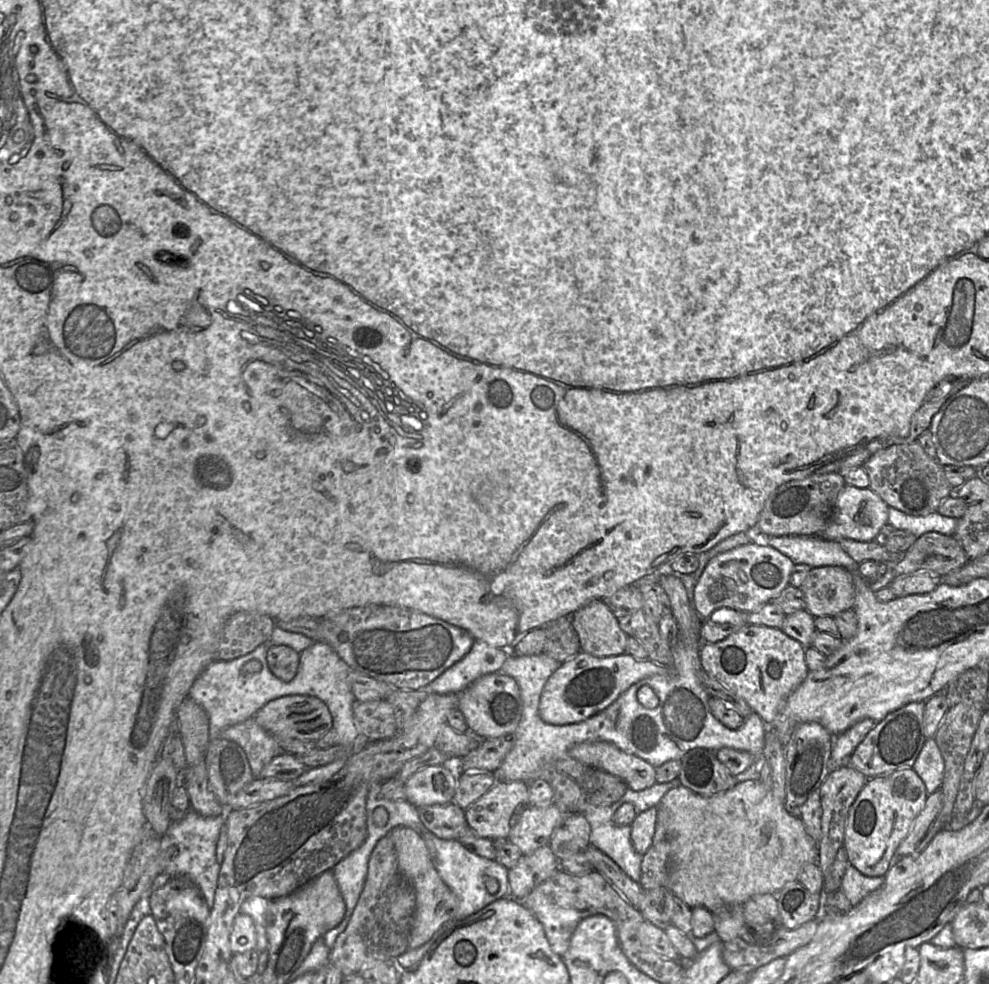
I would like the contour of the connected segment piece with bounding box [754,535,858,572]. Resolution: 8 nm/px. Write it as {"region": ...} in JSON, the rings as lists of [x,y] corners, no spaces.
{"region":[[[758,535],[757,544],[769,545],[789,557],[794,565],[807,564],[811,568],[839,566],[849,572],[858,569],[856,563],[836,541],[821,536]]]}

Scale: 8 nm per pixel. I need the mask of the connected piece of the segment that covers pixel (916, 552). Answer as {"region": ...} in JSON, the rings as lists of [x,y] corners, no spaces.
{"region":[[[928,532],[900,556],[899,562],[894,566],[894,578],[915,572],[944,576],[968,561],[966,552],[953,536]]]}

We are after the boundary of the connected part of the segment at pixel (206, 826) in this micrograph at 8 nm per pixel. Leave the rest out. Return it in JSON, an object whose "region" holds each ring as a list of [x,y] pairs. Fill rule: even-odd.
{"region":[[[189,808],[181,820],[170,823],[166,833],[161,837],[161,850],[175,848],[161,874],[169,877],[182,876],[191,880],[199,888],[209,909],[213,907],[215,899],[220,870],[216,848],[224,823],[225,812],[214,817],[205,817]]]}

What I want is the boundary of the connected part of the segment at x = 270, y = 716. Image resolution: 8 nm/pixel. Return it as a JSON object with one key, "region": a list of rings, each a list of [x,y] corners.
{"region":[[[290,695],[274,699],[258,710],[253,719],[277,740],[315,742],[332,728],[332,717],[327,706],[314,696]]]}

